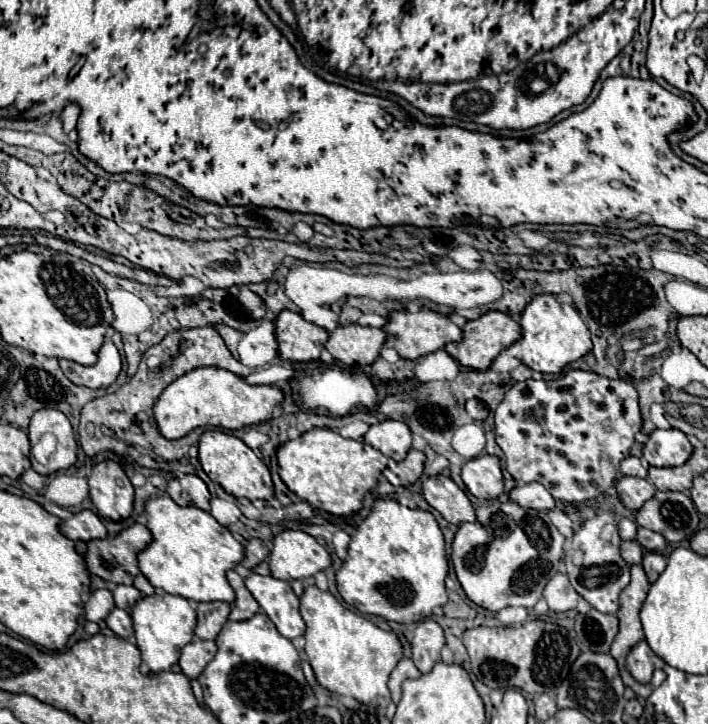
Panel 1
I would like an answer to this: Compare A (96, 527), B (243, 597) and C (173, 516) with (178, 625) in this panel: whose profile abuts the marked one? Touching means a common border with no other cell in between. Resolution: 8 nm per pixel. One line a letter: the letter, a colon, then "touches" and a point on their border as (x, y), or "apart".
A: apart
B: apart
C: touches (176, 594)

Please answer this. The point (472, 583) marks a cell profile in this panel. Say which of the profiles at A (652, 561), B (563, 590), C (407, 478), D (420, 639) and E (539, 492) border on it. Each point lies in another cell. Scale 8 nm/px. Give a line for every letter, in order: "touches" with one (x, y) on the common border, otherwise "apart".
A: apart
B: touches (548, 580)
C: apart
D: apart
E: touches (529, 509)

